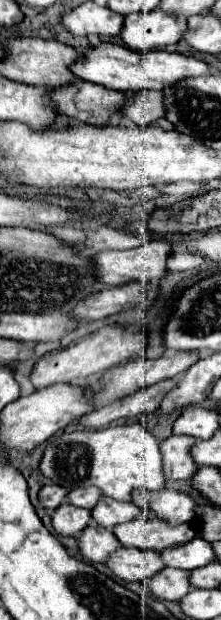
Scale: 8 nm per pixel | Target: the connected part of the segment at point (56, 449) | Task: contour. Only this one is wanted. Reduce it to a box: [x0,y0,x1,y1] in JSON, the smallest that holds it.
[39,423,165,501]

